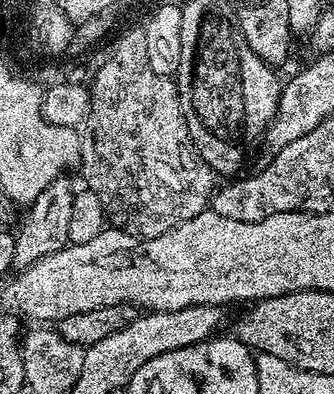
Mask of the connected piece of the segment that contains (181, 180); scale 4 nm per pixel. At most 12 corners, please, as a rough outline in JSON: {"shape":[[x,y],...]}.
{"shape":[[143,27],[90,83],[78,169],[149,240],[206,211],[214,173]]}

